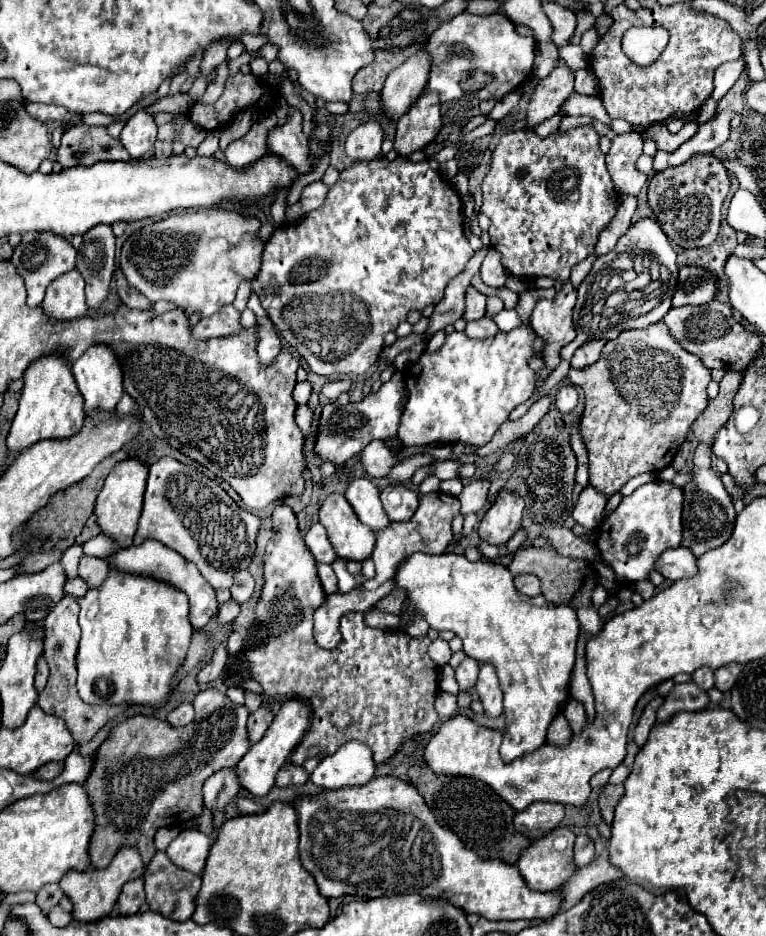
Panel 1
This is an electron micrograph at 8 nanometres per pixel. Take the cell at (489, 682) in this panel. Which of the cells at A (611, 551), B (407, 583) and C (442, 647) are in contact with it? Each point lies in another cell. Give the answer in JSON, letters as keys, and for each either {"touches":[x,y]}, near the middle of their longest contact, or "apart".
{"A":"apart","B":{"touches":[498,681]},"C":"apart"}

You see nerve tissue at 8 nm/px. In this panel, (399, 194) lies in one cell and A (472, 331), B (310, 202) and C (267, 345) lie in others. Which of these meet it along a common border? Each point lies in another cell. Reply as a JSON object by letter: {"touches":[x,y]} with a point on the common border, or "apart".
{"A":"apart","B":{"touches":[322,204]},"C":{"touches":[268,316]}}

